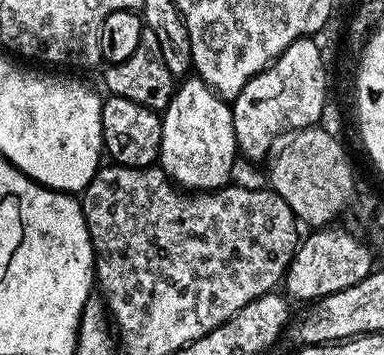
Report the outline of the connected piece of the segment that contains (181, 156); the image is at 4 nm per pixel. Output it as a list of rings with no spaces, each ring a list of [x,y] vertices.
[[[190,75],[175,88],[168,107],[161,114],[162,138],[160,139],[160,168],[170,176],[175,185],[186,191],[213,191],[221,189],[231,180],[234,157],[239,156],[234,130],[233,108],[219,97],[210,86],[197,75]]]

